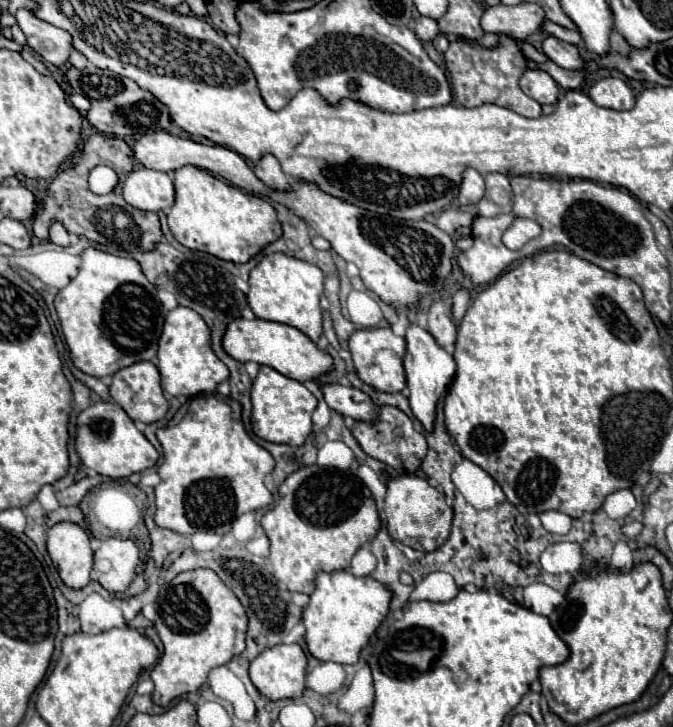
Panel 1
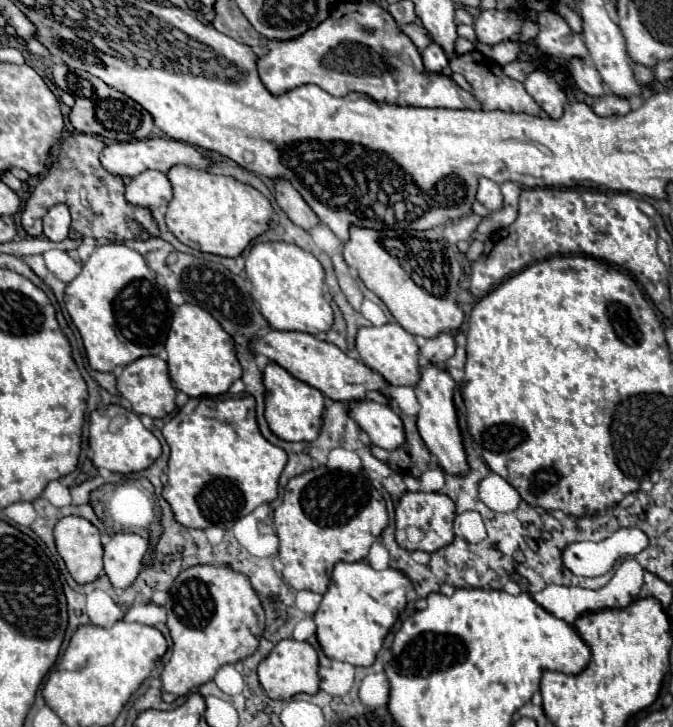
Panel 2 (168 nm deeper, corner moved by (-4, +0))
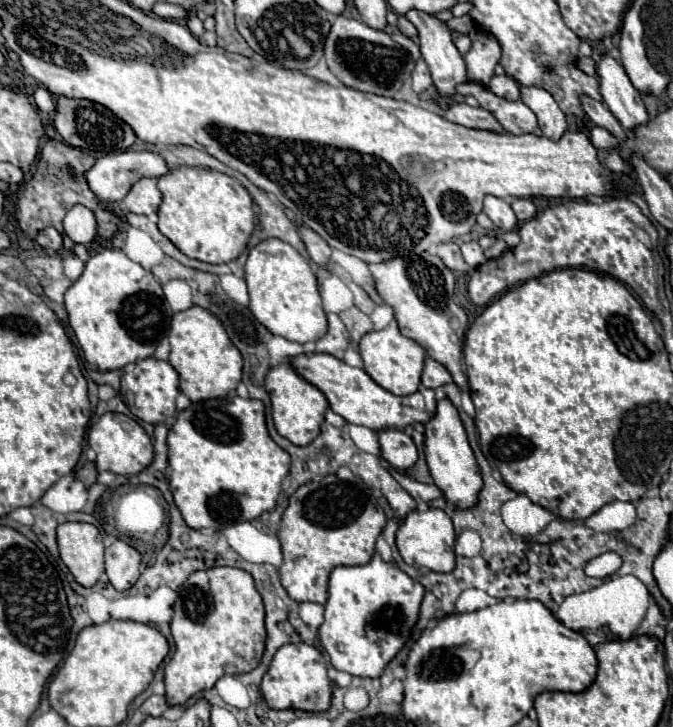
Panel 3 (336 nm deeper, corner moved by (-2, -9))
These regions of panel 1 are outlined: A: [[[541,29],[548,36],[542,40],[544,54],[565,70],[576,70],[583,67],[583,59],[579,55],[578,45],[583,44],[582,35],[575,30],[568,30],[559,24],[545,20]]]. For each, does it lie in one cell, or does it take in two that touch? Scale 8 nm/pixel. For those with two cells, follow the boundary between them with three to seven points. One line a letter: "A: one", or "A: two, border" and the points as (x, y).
A: two, border (548, 35), (553, 35), (565, 42), (577, 45)

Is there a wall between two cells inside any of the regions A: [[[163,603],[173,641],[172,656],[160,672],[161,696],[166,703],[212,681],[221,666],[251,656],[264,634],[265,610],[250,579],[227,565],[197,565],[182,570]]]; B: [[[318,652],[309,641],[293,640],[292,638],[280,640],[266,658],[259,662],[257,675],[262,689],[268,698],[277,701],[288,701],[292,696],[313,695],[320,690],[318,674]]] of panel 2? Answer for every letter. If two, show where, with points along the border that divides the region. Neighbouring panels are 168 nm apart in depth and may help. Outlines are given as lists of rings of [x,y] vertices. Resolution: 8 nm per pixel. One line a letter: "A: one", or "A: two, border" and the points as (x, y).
A: one
B: one

